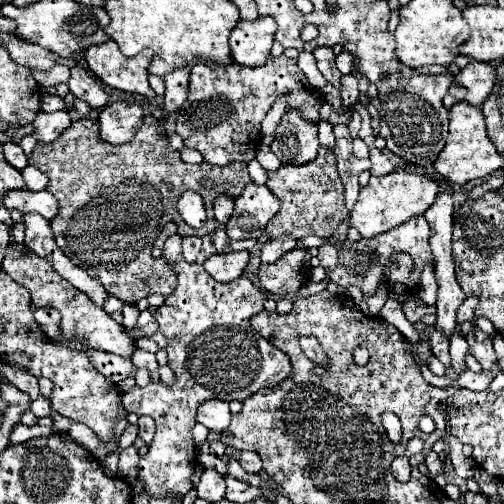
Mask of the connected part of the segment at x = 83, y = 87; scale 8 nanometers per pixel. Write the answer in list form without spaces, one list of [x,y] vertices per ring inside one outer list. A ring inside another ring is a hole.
[[[80,66],[72,68],[72,76],[68,80],[68,86],[70,86],[70,92],[78,100],[84,100],[92,110],[100,110],[110,102],[110,96],[102,90],[102,86],[96,82],[96,78]]]

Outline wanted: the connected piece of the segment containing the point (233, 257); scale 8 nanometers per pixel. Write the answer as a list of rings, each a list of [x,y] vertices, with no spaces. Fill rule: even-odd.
[[[232,252],[210,256],[204,262],[204,268],[216,282],[232,282],[240,278],[246,264],[248,264],[248,252]]]

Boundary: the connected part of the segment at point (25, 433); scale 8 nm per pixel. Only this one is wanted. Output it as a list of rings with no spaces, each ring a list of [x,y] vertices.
[[[16,424],[16,428],[12,428],[12,436],[10,436],[10,444],[22,444],[30,438],[38,438],[38,436],[48,436],[52,432],[52,428],[48,426],[24,426],[24,424]]]

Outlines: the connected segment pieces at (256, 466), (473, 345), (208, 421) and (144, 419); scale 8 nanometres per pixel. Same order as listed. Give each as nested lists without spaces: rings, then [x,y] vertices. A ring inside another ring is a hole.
[[[242,452],[238,462],[250,474],[258,474],[262,470],[262,460],[260,460],[260,456],[256,452]]]
[[[474,326],[468,332],[466,342],[470,346],[470,354],[482,364],[484,370],[490,370],[496,364],[496,352],[492,346],[492,338],[486,332],[482,332],[478,326]]]
[[[206,400],[200,404],[198,408],[198,414],[196,414],[196,420],[200,424],[204,424],[208,430],[226,430],[228,424],[230,424],[230,408],[228,408],[228,402],[224,400]]]
[[[140,416],[140,422],[138,422],[138,436],[150,444],[152,438],[154,438],[154,432],[156,432],[156,426],[154,426],[154,420],[150,416]]]

